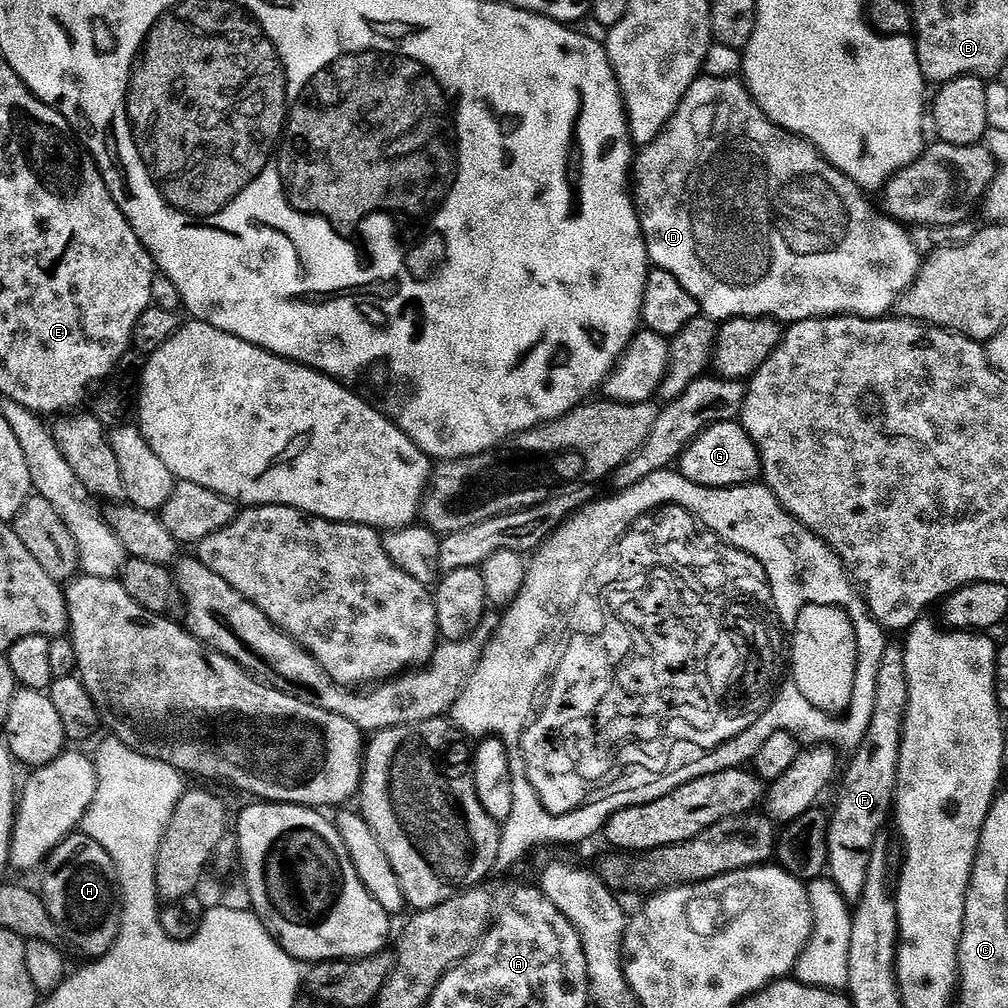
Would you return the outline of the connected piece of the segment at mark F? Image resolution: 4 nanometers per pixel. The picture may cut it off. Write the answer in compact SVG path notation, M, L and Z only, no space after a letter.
M888 646L885 650L885 657L882 658L882 664L879 667L878 678L876 679L876 685L874 686L874 710L870 714L870 726L866 726L866 734L855 745L856 753L852 756L852 761L848 764L848 769L843 769L842 779L840 784L840 797L836 800L836 809L831 809L830 819L828 821L828 870L827 875L838 886L838 890L842 894L842 898L849 902L859 902L864 893L864 887L866 886L866 878L868 877L868 871L870 870L870 858L872 857L872 848L876 844L876 841L881 839L882 833L880 832L884 828L884 823L889 823L890 817L894 812L894 801L896 798L896 783L898 782L898 766L900 765L900 747L902 746L902 738L904 737L904 719L906 718L906 710L908 709L908 683L906 682L906 662L904 661L904 649L903 647Z

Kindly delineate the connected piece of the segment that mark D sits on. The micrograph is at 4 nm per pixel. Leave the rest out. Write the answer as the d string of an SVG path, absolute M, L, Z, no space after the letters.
M701 74L690 90L686 90L686 98L682 98L663 134L653 144L641 149L635 157L634 199L636 213L640 215L640 229L644 231L644 241L648 247L649 261L655 267L674 274L674 278L678 278L678 282L682 282L682 286L686 286L688 293L696 299L701 313L717 322L746 316L767 318L791 326L799 320L819 320L841 314L862 316L866 320L884 318L895 309L900 297L916 281L916 275L920 272L922 255L908 233L911 231L905 225L886 218L881 218L875 228L872 225L872 208L868 205L869 197L864 189L849 176L839 172L810 141L775 124L760 109L758 102L754 102L748 87L740 78Z

